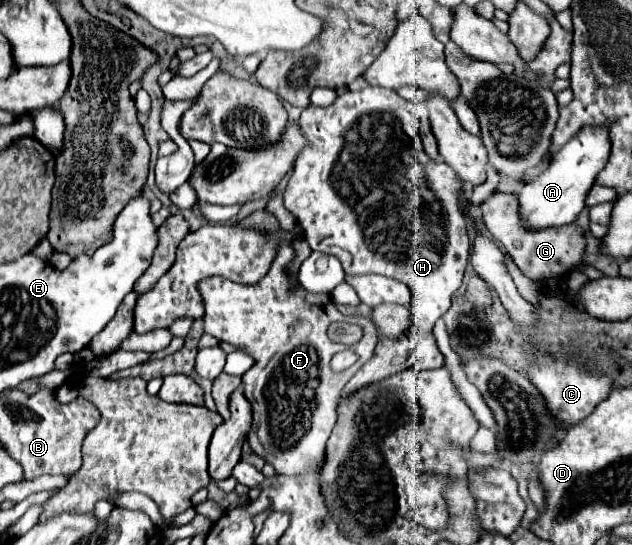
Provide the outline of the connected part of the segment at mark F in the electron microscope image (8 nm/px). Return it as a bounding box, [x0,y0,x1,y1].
[198,211,378,477]

